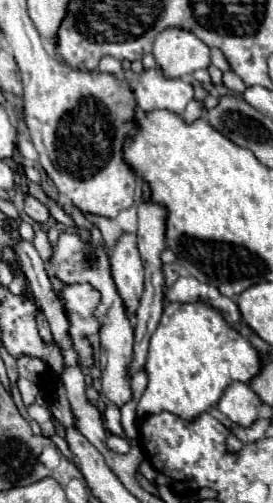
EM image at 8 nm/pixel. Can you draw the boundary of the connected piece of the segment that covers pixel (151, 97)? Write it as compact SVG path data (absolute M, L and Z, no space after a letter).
M159 69L143 71L135 87L137 107L143 113L167 109L175 115L185 111L185 105L193 99L193 87L183 79L165 79Z

